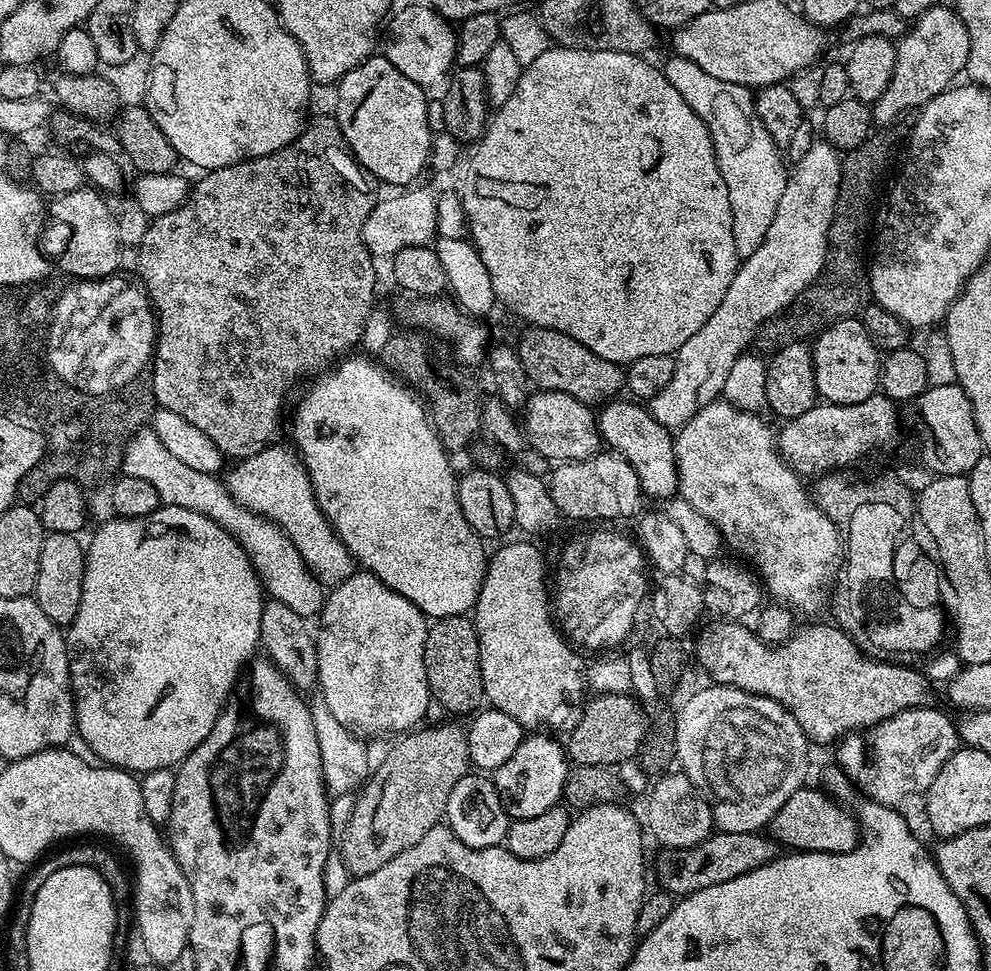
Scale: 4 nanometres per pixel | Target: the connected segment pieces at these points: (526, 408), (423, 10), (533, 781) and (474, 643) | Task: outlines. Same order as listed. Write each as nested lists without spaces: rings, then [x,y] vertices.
[[[541,390],[532,393],[522,408],[523,434],[532,448],[536,447],[546,459],[554,460],[552,462],[582,460],[597,453],[602,444],[598,420],[587,403],[566,393]]]
[[[428,4],[408,6],[400,11],[397,9],[391,20],[384,49],[387,60],[420,87],[428,88],[438,81],[441,83],[449,75],[456,59],[456,32],[453,25]]]
[[[548,734],[525,735],[518,750],[514,750],[514,755],[507,762],[502,762],[502,766],[498,766],[494,773],[496,794],[512,820],[546,814],[546,810],[557,807],[561,801],[570,761],[565,745],[544,735]]]
[[[467,615],[441,616],[429,627],[424,661],[431,699],[440,702],[448,714],[472,714],[481,707],[485,694],[480,647],[476,637],[476,625]]]

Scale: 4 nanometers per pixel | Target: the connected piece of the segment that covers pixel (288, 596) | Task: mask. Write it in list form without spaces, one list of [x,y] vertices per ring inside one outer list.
[[[152,430],[144,431],[137,431],[124,447],[123,475],[130,478],[143,478],[146,482],[150,482],[150,486],[158,490],[161,505],[194,510],[216,524],[222,525],[252,559],[252,565],[260,575],[260,583],[271,599],[290,606],[290,609],[302,617],[319,617],[326,599],[325,585],[320,584],[318,578],[314,578],[306,562],[302,562],[302,554],[298,554],[298,546],[290,542],[285,532],[272,520],[243,508],[232,497],[219,475],[202,473],[186,466],[181,459],[174,458],[174,455],[166,450]]]

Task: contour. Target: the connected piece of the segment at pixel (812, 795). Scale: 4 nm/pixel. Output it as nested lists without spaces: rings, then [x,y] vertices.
[[[819,787],[799,788],[774,814],[770,825],[771,839],[800,852],[849,852],[860,842],[860,830],[855,815],[843,803],[837,802]]]

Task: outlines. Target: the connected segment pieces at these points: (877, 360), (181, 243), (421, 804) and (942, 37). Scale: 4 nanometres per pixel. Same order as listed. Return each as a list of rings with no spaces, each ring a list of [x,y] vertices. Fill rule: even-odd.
[[[863,319],[834,322],[815,337],[811,349],[816,395],[821,401],[848,404],[863,402],[866,398],[877,395],[882,356],[870,334],[866,334]]]
[[[328,114],[314,120],[292,144],[287,144],[274,154],[266,154],[254,160],[242,160],[238,164],[217,168],[211,175],[201,175],[204,177],[197,184],[195,181],[191,185],[191,193],[198,194],[204,205],[214,208],[191,208],[186,204],[178,206],[178,210],[170,210],[170,214],[155,217],[140,240],[140,276],[144,279],[142,284],[148,299],[152,301],[158,321],[156,346],[150,361],[150,392],[156,395],[156,404],[159,407],[169,408],[175,414],[182,415],[187,422],[202,430],[228,458],[253,456],[281,439],[280,411],[284,408],[284,391],[295,380],[308,375],[311,377],[349,355],[361,343],[366,320],[378,304],[377,261],[369,256],[362,238],[362,226],[374,203],[372,188],[368,185],[369,177],[361,171],[355,156],[345,147],[344,136],[340,133],[340,124],[335,115]]]
[[[443,722],[431,726],[420,726],[407,734],[401,735],[400,740],[384,756],[380,765],[375,765],[366,783],[359,789],[352,805],[352,813],[347,822],[342,825],[338,836],[338,859],[344,863],[345,873],[355,878],[374,874],[378,866],[386,866],[390,858],[398,858],[402,850],[410,850],[414,842],[422,839],[422,834],[445,819],[448,811],[450,790],[458,786],[463,776],[469,775],[468,763],[468,734],[451,722]]]
[[[937,6],[920,14],[914,23],[905,31],[904,35],[895,41],[896,57],[894,58],[894,74],[890,74],[890,86],[882,90],[875,104],[871,105],[872,122],[876,126],[891,126],[901,119],[903,112],[919,110],[924,105],[953,87],[956,75],[963,73],[968,66],[970,56],[970,34],[966,34],[966,26],[958,15],[955,7]]]

